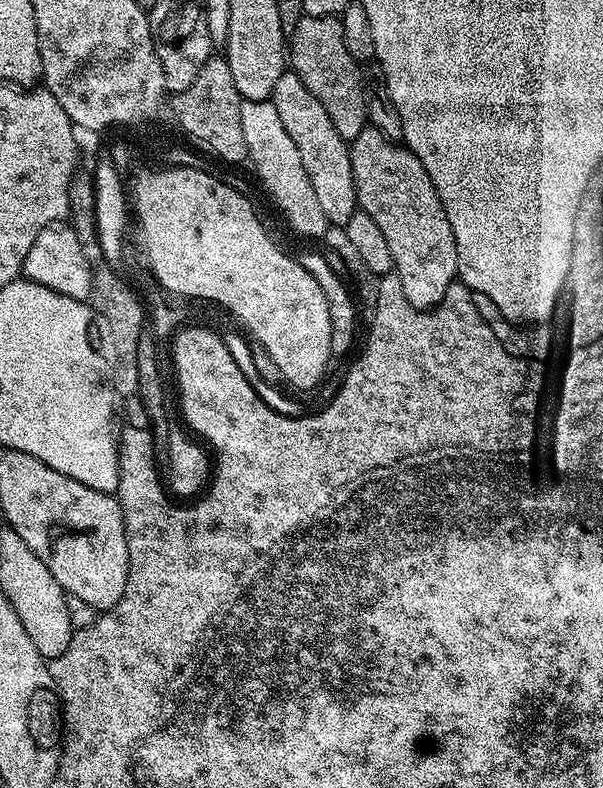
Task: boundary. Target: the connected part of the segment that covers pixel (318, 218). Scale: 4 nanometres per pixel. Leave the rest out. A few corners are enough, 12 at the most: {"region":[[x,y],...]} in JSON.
{"region":[[241,100],[248,160],[300,236],[329,230],[271,100]]}

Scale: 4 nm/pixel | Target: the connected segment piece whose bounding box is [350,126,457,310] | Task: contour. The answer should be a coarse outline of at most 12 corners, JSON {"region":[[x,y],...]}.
{"region":[[350,141],[356,203],[411,308],[457,279],[450,218],[403,143]]}

